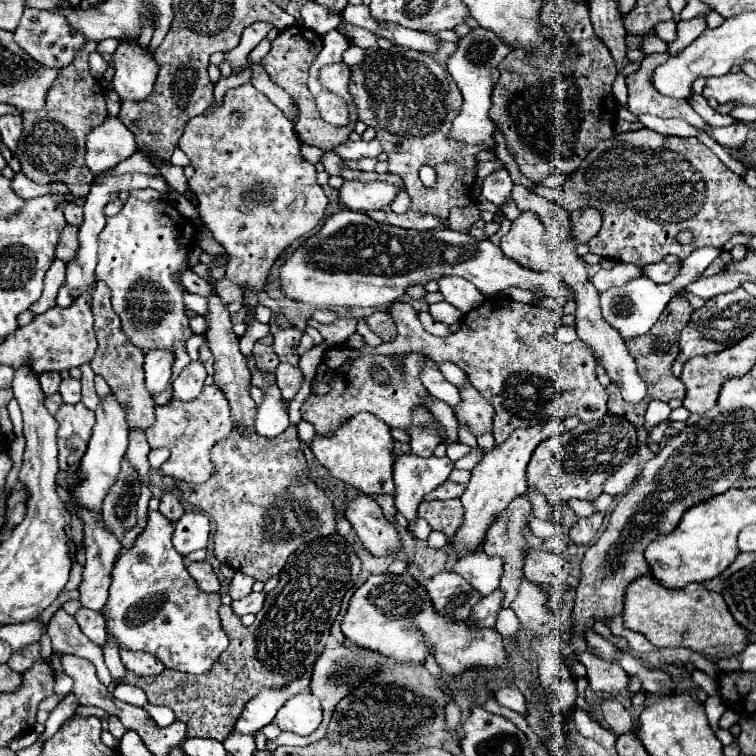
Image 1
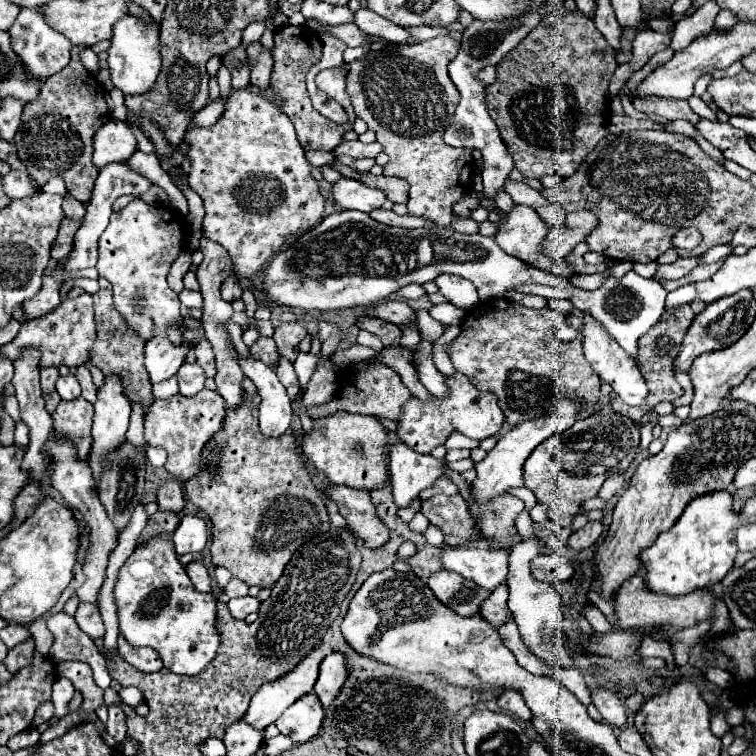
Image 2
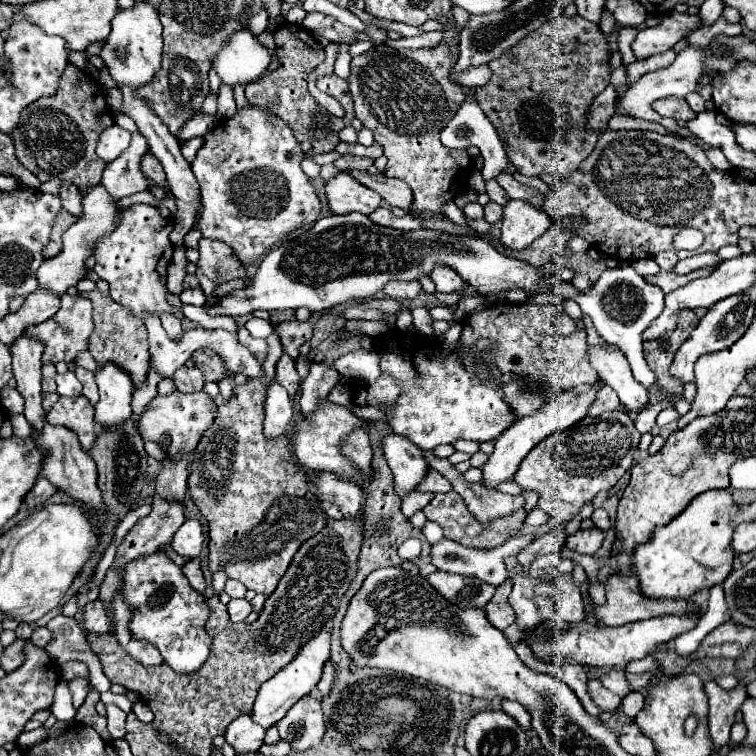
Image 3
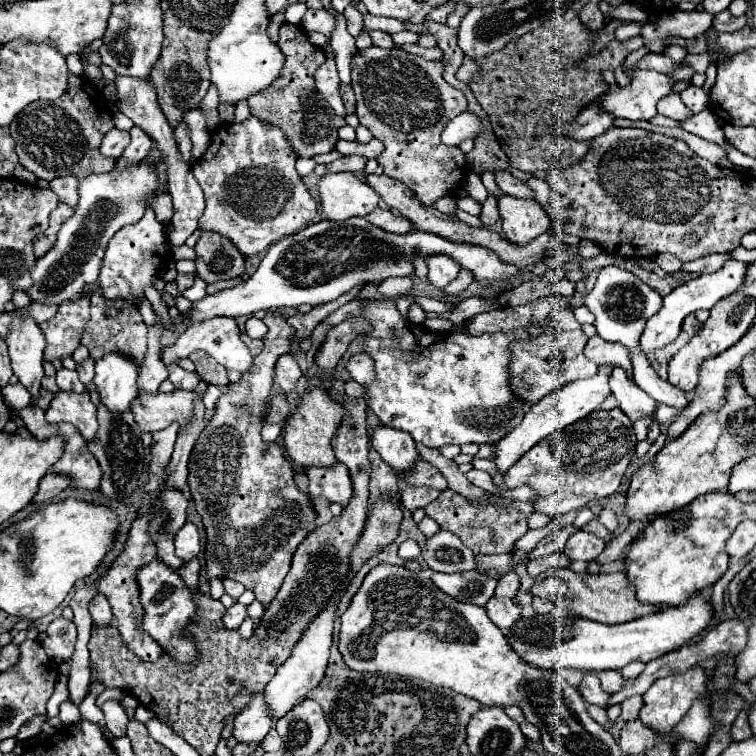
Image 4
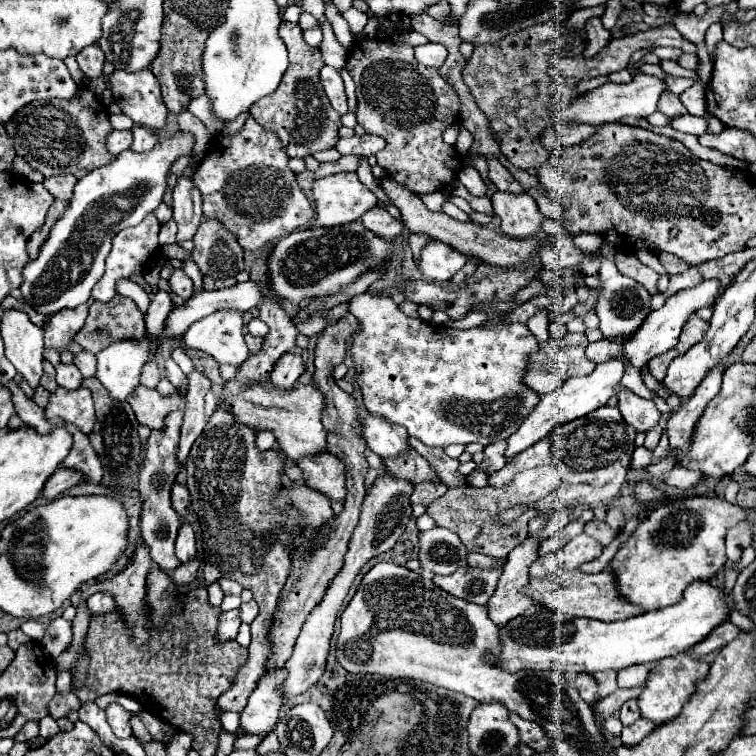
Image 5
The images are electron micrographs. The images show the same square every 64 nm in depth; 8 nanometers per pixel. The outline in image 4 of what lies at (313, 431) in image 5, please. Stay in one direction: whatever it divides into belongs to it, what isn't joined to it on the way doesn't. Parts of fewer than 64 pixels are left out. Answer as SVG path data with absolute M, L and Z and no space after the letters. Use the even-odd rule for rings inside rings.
M310 390L304 392L296 412L292 412L292 418L288 418L288 426L284 432L284 448L288 456L298 464L298 466L334 466L338 464L334 448L332 448L332 438L336 436L340 422L344 422L346 410L338 406L326 390Z

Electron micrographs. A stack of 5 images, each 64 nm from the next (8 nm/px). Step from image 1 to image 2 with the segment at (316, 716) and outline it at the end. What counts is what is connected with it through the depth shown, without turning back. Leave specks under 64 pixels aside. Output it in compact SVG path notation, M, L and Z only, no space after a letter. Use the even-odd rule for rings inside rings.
M310 692L304 698L298 698L292 706L288 706L284 714L276 720L276 726L282 734L292 736L296 742L304 744L318 734L322 718L324 718L322 704L316 698L316 694Z

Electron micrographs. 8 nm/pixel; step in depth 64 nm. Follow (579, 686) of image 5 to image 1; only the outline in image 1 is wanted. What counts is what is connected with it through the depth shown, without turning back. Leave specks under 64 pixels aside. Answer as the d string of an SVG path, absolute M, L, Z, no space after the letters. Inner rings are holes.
M608 700L602 704L602 712L604 712L604 718L610 726L610 730L616 734L616 736L624 736L624 734L636 734L636 724L632 722L632 716L630 712L616 700Z

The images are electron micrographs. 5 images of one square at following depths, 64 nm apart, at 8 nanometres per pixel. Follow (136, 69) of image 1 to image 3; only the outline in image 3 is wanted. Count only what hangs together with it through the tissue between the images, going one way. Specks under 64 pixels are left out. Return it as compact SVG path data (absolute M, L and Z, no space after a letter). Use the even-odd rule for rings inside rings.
M136 2L132 10L120 10L120 14L116 14L112 20L112 32L106 38L100 56L118 86L130 86L138 90L140 86L152 82L162 60L162 24L158 20L158 12L146 2Z

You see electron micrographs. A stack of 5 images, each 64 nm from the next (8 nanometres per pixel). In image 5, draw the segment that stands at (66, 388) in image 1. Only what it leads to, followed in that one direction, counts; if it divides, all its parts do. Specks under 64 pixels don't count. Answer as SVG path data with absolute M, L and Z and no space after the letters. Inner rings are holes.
M58 364L58 366L56 366L56 382L58 382L58 386L62 386L62 388L76 390L76 388L82 386L82 374L80 374L80 370L78 370L74 364L70 364L70 366Z

